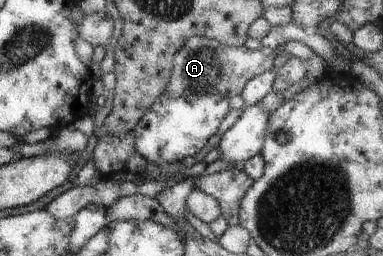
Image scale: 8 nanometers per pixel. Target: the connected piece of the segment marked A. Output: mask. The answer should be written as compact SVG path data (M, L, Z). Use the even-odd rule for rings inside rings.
M193 36L174 55L171 79L164 93L171 97L188 96L196 93L204 96L206 93L218 93L223 97L232 98L241 94L248 80L270 71L273 68L277 50L268 47L248 49L242 47L229 47L206 37Z

